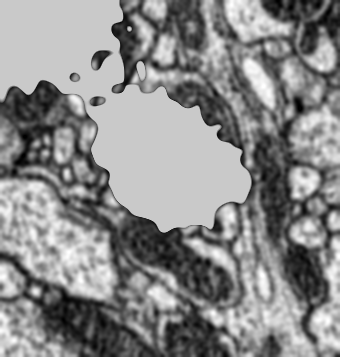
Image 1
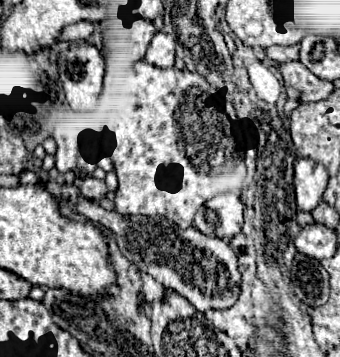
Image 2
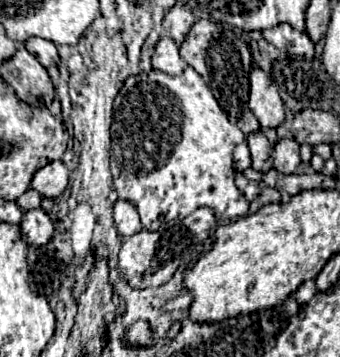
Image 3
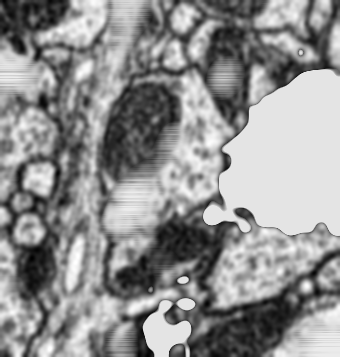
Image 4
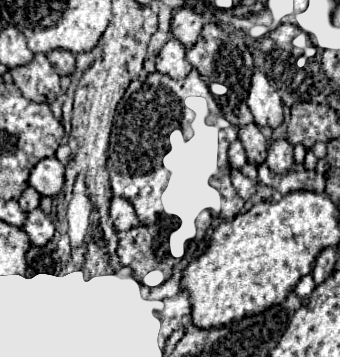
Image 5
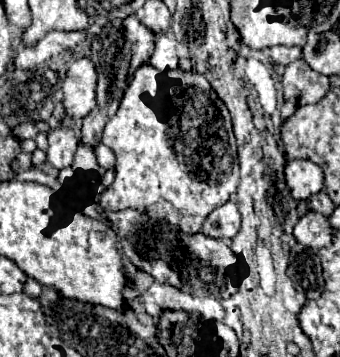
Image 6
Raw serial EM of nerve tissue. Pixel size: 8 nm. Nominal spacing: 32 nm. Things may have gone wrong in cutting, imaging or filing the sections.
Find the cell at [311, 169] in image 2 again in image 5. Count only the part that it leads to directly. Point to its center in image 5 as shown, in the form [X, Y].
[46, 178]

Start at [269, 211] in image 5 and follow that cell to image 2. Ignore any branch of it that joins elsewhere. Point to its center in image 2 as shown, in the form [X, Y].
[18, 227]

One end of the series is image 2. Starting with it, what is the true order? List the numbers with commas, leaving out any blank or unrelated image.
2, 1, 6, 4, 3, 5

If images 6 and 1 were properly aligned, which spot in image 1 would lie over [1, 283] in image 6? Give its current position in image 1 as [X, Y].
[4, 284]

